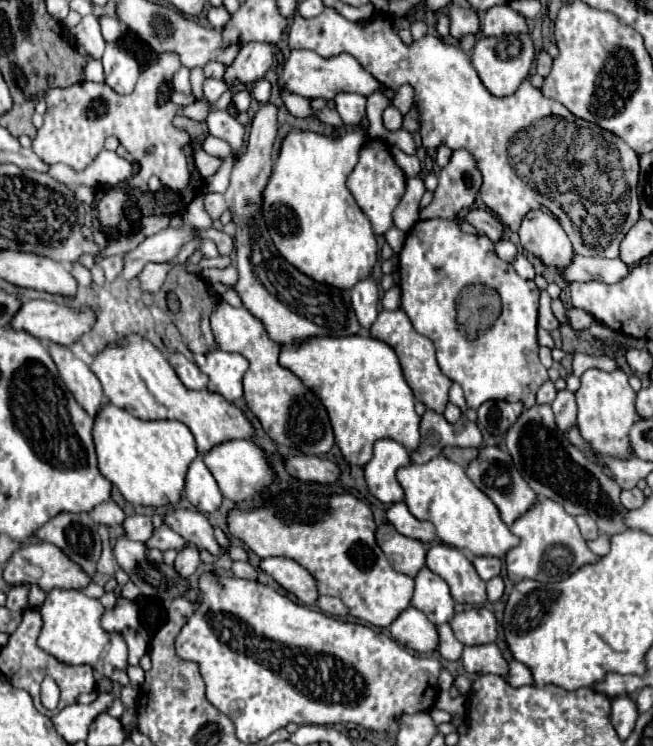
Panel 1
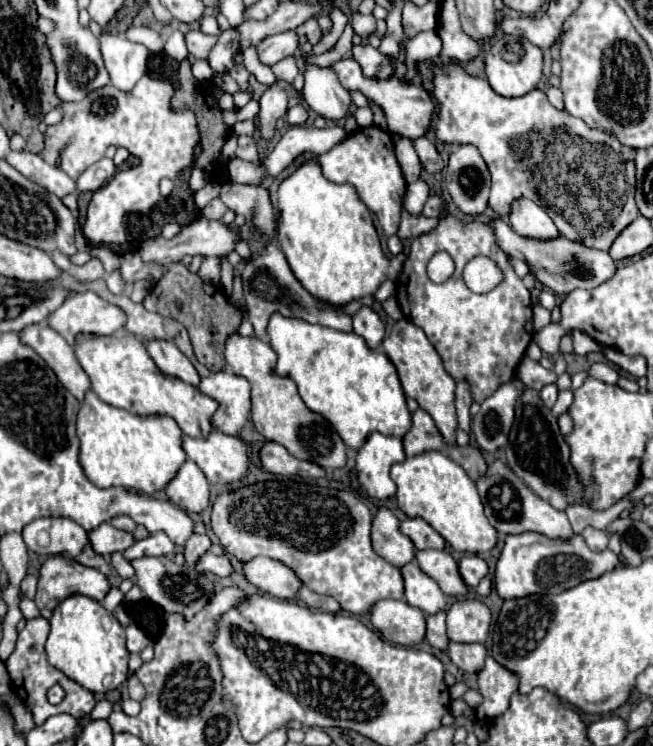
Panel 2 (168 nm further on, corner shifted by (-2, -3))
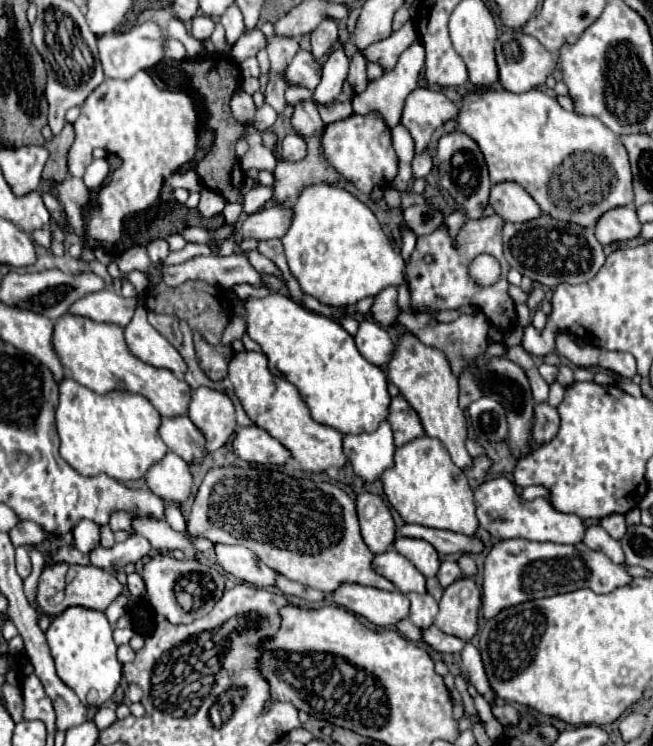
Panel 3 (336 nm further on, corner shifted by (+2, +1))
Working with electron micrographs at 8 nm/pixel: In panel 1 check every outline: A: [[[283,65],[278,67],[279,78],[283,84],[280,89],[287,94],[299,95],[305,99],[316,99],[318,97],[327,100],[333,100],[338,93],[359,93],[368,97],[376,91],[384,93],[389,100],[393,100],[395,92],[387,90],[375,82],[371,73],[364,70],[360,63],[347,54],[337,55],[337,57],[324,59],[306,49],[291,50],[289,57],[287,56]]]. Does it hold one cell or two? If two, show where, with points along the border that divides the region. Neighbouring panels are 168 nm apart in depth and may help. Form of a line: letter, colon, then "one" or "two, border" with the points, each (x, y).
A: one

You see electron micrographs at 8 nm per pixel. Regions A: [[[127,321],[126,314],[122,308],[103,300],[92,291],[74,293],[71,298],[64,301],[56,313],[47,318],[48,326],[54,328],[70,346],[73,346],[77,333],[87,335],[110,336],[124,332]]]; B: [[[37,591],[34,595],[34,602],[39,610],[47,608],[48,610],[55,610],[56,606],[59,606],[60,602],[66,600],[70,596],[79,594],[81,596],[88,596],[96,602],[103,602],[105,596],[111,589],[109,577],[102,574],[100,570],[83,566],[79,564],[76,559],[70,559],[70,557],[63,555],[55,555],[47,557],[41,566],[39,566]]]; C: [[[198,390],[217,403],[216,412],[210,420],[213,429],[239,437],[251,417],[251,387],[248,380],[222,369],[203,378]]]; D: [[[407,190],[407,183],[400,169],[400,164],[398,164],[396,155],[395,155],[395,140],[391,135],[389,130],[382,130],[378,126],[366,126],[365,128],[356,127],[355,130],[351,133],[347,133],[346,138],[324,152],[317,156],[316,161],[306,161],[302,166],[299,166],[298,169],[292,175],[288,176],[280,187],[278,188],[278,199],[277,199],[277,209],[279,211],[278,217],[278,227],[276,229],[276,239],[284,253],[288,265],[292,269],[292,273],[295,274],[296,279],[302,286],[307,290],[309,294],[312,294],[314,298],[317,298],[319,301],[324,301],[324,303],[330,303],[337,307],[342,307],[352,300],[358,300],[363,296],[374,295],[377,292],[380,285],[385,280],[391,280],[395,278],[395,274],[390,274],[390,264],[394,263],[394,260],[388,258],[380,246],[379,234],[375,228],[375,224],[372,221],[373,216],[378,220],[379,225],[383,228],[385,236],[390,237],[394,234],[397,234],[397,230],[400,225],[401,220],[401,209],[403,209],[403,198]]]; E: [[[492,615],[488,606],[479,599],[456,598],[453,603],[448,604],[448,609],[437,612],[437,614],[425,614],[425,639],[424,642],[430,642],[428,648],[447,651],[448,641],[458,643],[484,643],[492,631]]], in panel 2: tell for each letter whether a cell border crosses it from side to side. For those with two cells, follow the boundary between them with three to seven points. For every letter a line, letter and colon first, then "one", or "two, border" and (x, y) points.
A: one
B: one
C: one
D: two, border (317, 160), (320, 172), (327, 179), (353, 185), (361, 201), (373, 215)
E: two, border (446, 610), (444, 622), (446, 635), (449, 640)

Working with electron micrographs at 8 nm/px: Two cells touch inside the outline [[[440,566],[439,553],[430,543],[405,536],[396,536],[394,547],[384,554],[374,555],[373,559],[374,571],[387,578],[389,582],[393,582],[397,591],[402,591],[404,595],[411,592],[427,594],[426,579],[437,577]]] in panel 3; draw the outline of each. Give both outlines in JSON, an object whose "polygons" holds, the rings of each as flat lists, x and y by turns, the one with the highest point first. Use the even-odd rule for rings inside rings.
{"polygons":[[[396,536,394,547,402,556,408,558,426,579,437,577,440,570,441,561,439,553,430,543,417,538,406,538,405,536]],[[393,547,384,554,374,555,373,569,393,582,397,591,402,591,404,595,411,592,427,594,426,577]]]}

